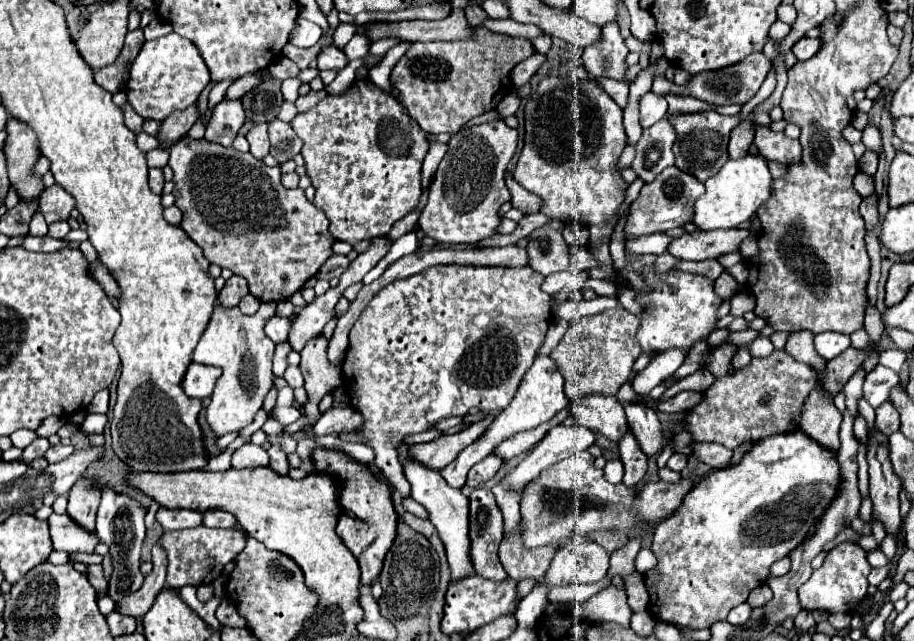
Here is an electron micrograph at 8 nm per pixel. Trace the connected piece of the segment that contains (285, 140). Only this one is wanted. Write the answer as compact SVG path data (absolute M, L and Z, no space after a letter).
M279 119L269 123L269 139L271 139L271 155L279 161L285 163L295 157L295 153L301 151L301 139L293 133L289 123L283 123Z

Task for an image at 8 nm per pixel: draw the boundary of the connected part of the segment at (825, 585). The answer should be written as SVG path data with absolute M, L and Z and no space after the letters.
M837 545L829 551L825 563L813 571L809 581L799 587L799 603L807 611L827 611L827 613L851 613L861 599L867 597L871 565L867 563L865 551L859 545Z

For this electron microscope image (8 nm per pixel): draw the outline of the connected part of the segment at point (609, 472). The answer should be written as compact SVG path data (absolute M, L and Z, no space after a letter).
M619 459L607 461L607 465L605 465L605 479L609 483L621 483L623 481L623 473L625 473L625 469L623 469L623 463Z

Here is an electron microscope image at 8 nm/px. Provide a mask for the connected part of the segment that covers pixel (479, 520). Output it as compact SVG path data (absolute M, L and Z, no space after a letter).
M475 487L469 495L469 535L471 535L471 559L475 563L475 571L491 581L501 583L503 579L507 579L507 573L497 557L497 549L499 543L503 539L503 517L501 517L501 509L497 507L495 495L491 493L489 487Z

